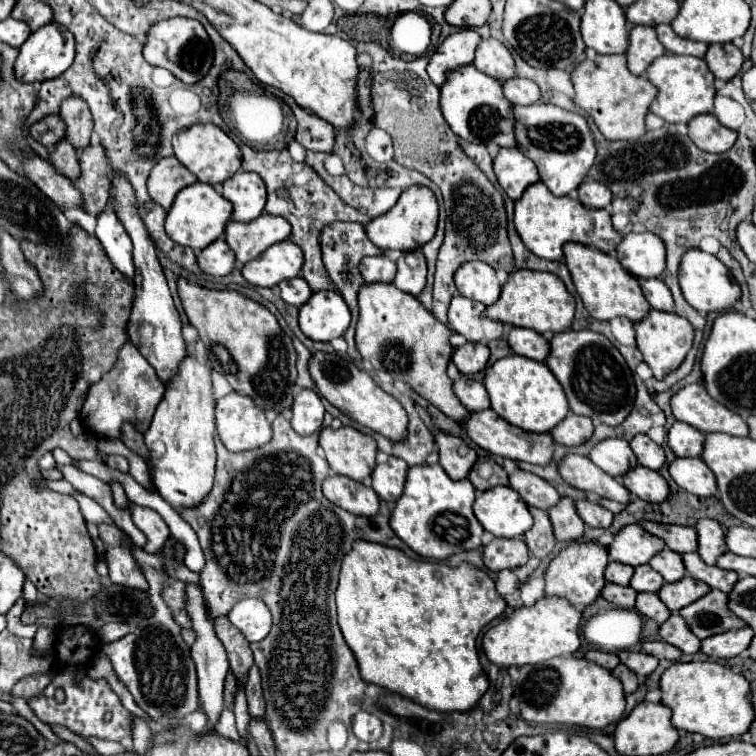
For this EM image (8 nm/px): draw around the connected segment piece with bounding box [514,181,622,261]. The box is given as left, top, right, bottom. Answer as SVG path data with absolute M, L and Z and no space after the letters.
M540 181L530 185L520 201L516 201L514 207L514 227L518 235L522 237L524 245L538 257L560 261L562 259L562 245L568 241L576 241L582 245L594 246L604 253L614 253L618 243L622 241L622 235L614 231L610 213L606 209L587 209L572 197L556 197L546 191L546 185Z

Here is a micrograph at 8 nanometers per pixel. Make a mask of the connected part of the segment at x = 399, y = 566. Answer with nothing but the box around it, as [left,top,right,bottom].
[336,541,506,713]

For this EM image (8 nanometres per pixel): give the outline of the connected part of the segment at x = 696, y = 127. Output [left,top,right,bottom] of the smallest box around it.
[688,115,736,153]

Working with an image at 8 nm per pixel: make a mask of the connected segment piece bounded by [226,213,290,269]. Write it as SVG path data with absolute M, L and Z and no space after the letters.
M262 213L258 219L250 223L230 221L226 225L226 243L234 251L238 269L254 257L258 257L270 245L288 239L288 235L290 223L282 217L268 213Z

